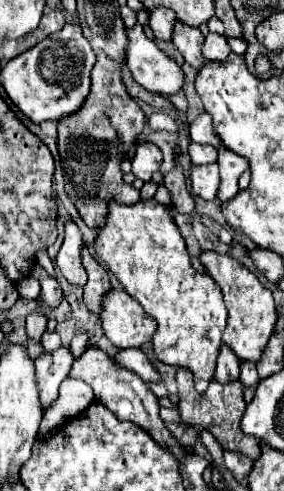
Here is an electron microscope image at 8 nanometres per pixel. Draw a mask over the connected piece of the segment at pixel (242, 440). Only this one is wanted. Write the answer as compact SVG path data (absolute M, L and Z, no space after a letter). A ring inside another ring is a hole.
M178 369L176 381L178 381L178 395L180 395L180 403L178 403L180 409L178 409L178 413L182 415L182 419L188 425L208 429L218 439L218 443L224 449L228 449L228 451L244 453L252 461L256 461L256 457L260 457L260 445L258 445L256 437L250 437L250 435L246 435L246 433L240 431L240 419L242 419L244 409L246 409L246 401L244 401L244 393L242 393L244 385L240 383L240 379L230 381L226 385L218 383L216 379L212 379L210 385L208 385L208 389L204 393L196 391L196 387L194 387L194 375L188 369Z

